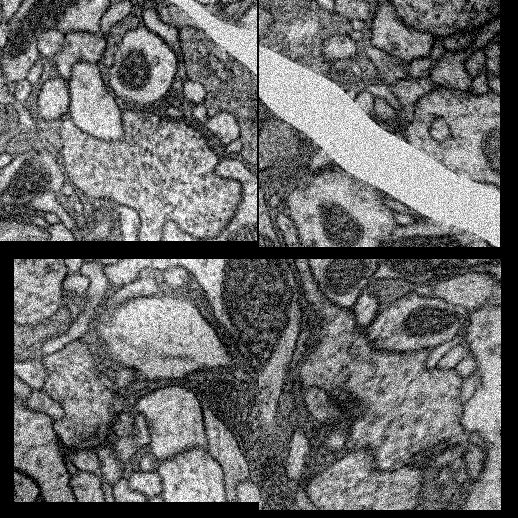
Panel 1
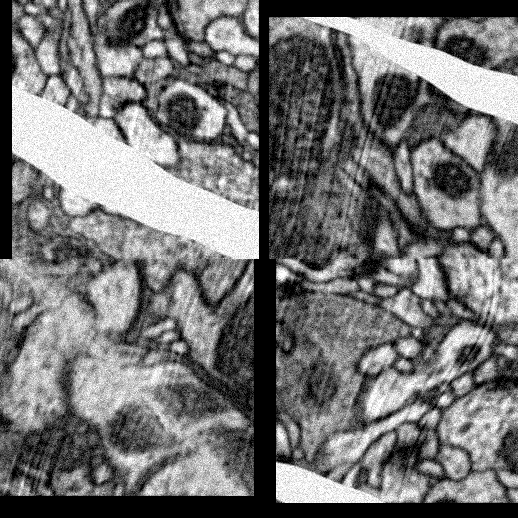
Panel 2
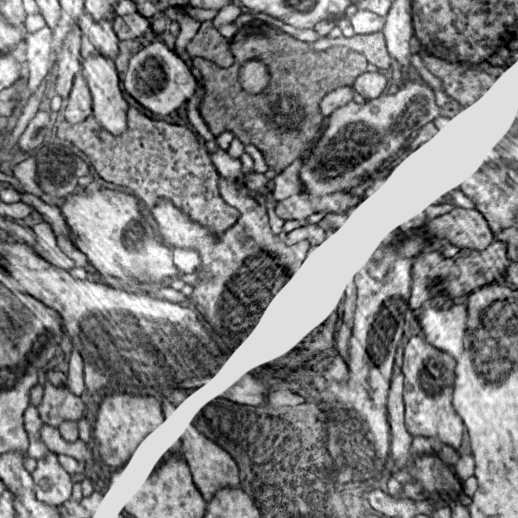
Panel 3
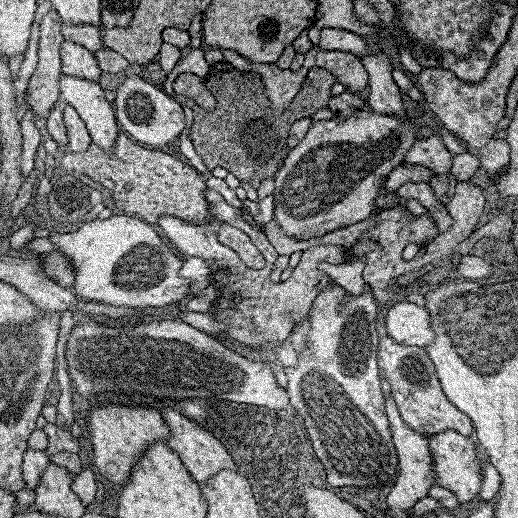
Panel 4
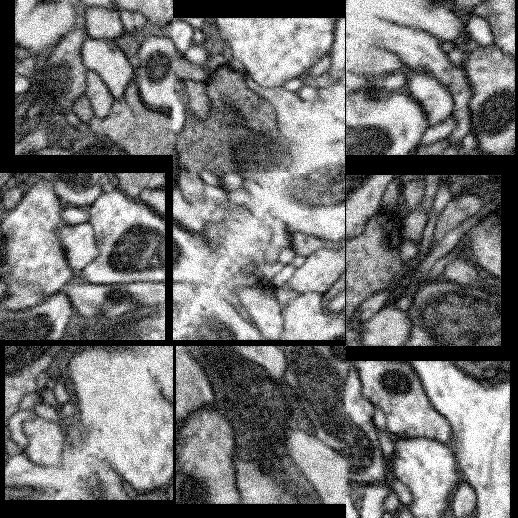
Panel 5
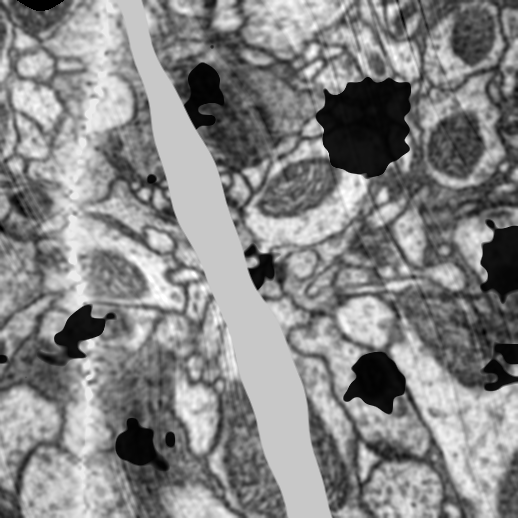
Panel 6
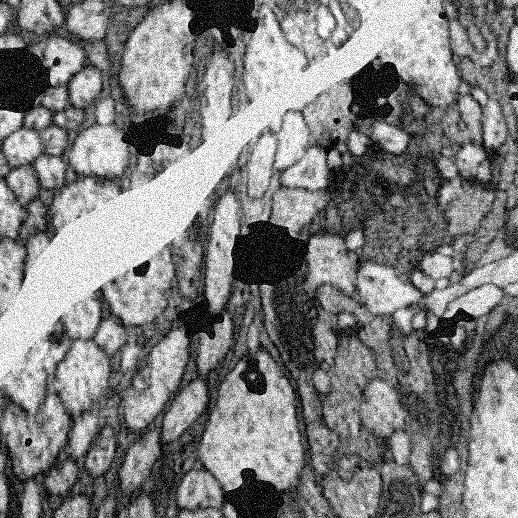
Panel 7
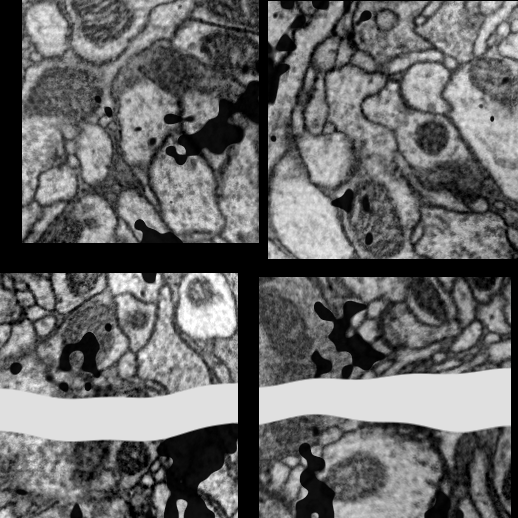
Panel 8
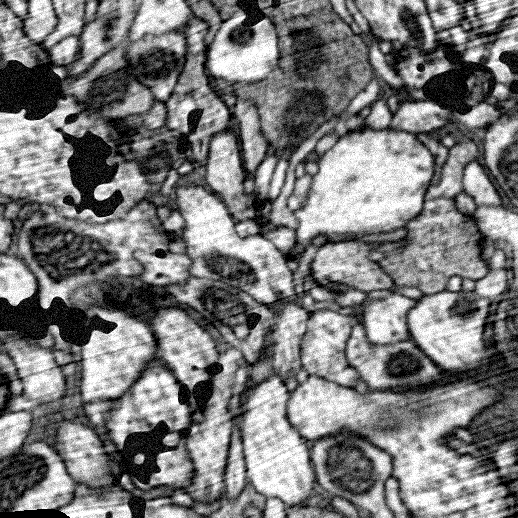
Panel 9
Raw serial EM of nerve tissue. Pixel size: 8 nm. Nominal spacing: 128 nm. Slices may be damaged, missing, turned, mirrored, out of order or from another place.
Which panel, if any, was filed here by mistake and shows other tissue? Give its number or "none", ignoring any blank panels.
7

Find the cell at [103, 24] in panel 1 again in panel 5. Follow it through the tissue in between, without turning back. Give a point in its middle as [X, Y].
[131, 21]

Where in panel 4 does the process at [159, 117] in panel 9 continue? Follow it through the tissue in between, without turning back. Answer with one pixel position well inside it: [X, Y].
[56, 128]

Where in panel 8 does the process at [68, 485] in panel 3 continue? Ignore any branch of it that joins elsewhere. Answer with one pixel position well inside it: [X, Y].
[95, 151]

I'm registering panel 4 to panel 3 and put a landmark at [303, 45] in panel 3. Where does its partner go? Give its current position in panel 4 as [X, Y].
[273, 76]

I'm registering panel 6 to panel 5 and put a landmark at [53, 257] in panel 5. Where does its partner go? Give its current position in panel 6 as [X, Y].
[8, 280]

